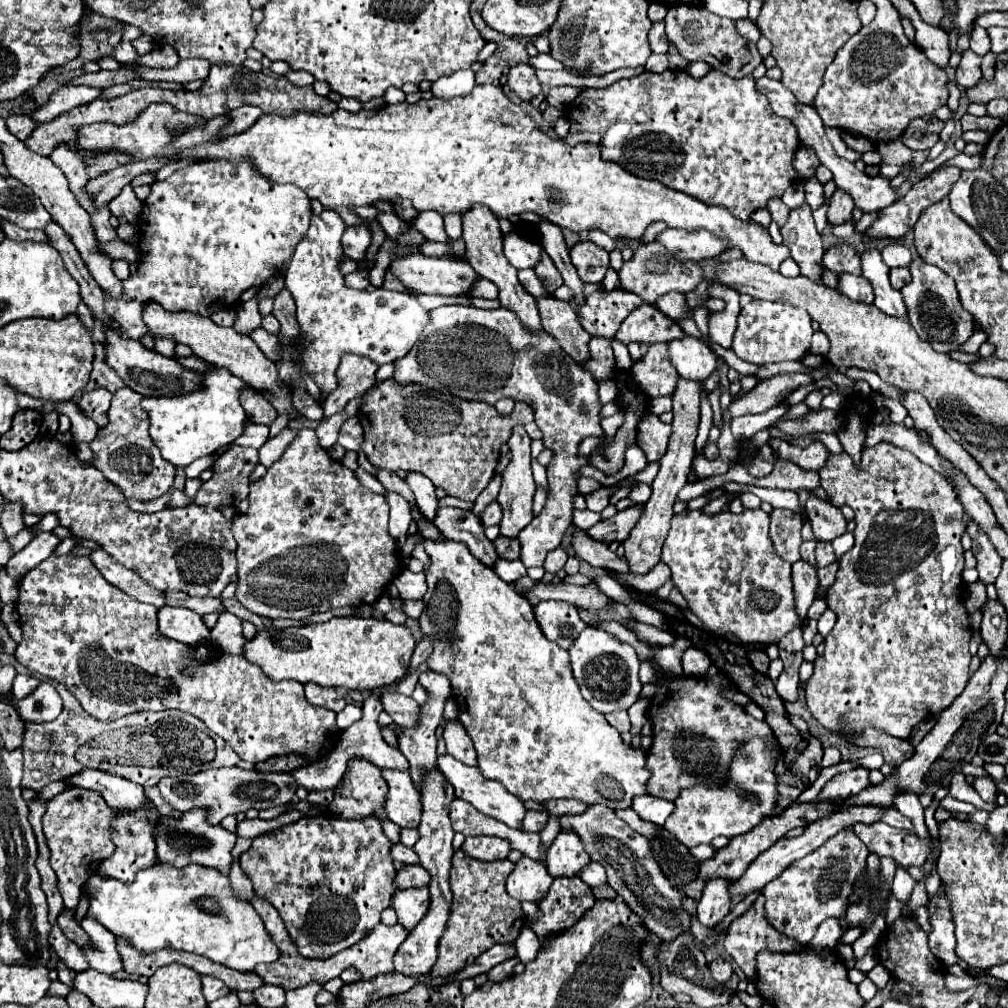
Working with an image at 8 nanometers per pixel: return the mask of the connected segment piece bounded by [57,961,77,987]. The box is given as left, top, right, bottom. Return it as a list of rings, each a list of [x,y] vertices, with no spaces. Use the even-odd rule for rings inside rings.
[[[59,961],[59,965],[57,965],[57,969],[59,969],[59,971],[57,971],[57,973],[59,973],[59,981],[63,981],[63,983],[69,985],[69,987],[73,987],[73,981],[75,981],[75,975],[77,975],[77,973],[75,973],[73,969],[69,969],[69,967],[67,967],[65,963],[61,963],[61,961]]]

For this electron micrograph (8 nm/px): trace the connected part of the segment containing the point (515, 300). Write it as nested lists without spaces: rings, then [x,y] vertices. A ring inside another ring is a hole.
[[[475,205],[473,209],[469,209],[469,213],[463,215],[463,241],[467,245],[467,259],[469,259],[471,267],[481,277],[485,277],[497,285],[501,307],[517,313],[517,317],[523,321],[525,329],[529,329],[531,333],[539,333],[541,321],[539,321],[535,297],[529,297],[529,293],[525,293],[525,287],[517,279],[517,269],[513,269],[513,265],[509,265],[509,261],[503,255],[503,237],[501,237],[497,217],[493,217],[493,213],[489,213],[489,209],[485,209],[483,205]]]

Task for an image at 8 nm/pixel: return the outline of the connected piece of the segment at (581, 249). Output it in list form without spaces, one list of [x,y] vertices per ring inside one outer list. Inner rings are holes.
[[[579,241],[571,247],[571,261],[585,283],[603,281],[609,267],[609,253],[593,241]]]

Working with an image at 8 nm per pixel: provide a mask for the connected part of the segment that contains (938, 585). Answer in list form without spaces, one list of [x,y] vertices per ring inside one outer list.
[[[879,443],[875,447],[869,447],[863,451],[861,455],[861,467],[855,467],[851,457],[847,453],[843,455],[831,455],[827,465],[823,469],[819,469],[821,475],[821,487],[827,491],[831,503],[835,507],[841,505],[849,505],[855,511],[855,545],[851,551],[847,551],[841,559],[839,559],[839,571],[835,577],[835,583],[829,587],[827,591],[827,601],[829,601],[829,609],[837,615],[837,623],[831,629],[831,633],[825,637],[825,651],[823,655],[819,655],[813,665],[815,671],[807,681],[805,695],[807,695],[807,707],[811,711],[811,715],[831,733],[841,735],[839,729],[849,727],[853,729],[853,735],[859,737],[865,727],[871,729],[879,729],[883,733],[889,733],[893,737],[899,739],[909,739],[913,727],[927,717],[937,717],[937,713],[941,713],[945,707],[949,707],[957,695],[961,695],[961,689],[965,689],[965,681],[969,681],[969,665],[971,665],[971,651],[969,651],[969,639],[971,639],[971,629],[969,629],[969,619],[967,619],[967,609],[963,605],[963,601],[955,595],[955,587],[951,587],[951,583],[945,583],[945,579],[941,575],[951,575],[951,579],[947,581],[961,581],[961,571],[963,571],[963,547],[961,547],[961,533],[965,531],[965,513],[961,509],[961,505],[957,503],[957,491],[953,489],[953,485],[941,477],[937,471],[933,471],[929,465],[921,463],[915,455],[911,455],[905,449],[893,447],[891,443]]]

